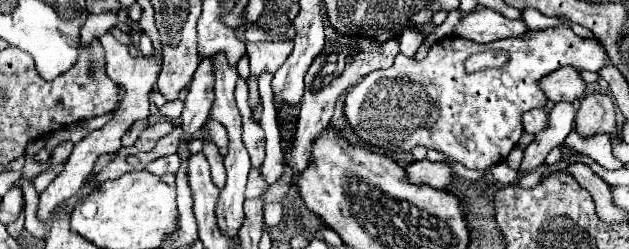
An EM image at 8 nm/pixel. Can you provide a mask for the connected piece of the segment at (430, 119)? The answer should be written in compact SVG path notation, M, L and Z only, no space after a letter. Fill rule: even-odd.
M556 26L548 30L528 32L524 38L510 38L510 40L496 40L490 44L476 44L466 38L446 36L444 40L436 42L428 56L422 62L414 58L406 58L398 54L394 64L388 70L370 72L360 84L356 84L346 96L346 120L358 132L358 136L382 150L412 150L416 144L426 148L434 148L444 152L446 156L454 158L456 162L464 164L470 170L488 170L490 166L506 160L510 150L516 146L522 130L520 116L528 108L544 108L546 98L544 92L538 90L538 80L548 72L554 72L560 66L576 66L580 70L600 72L608 64L608 54L604 46L598 44L594 38L580 38L568 26ZM486 50L504 50L508 52L508 62L500 68L486 68L478 72L466 72L464 62L478 52Z

